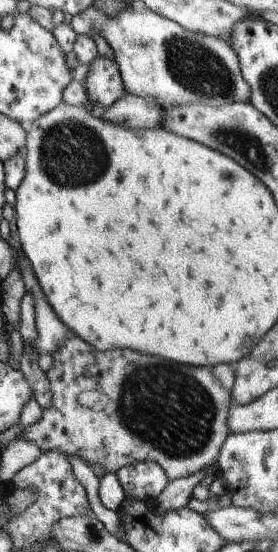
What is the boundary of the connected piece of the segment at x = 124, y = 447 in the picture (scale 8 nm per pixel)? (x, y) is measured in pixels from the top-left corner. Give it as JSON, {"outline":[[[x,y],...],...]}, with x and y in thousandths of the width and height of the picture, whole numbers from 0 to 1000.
{"outline":[[[248,598],[237,601],[234,616],[180,641],[183,663],[158,674],[176,692],[183,708],[183,732],[169,739],[144,741],[147,750],[112,770],[86,772],[61,792],[86,799],[126,804],[158,821],[162,817],[212,817],[241,828],[288,830],[317,844],[360,844],[381,859],[417,853],[453,835],[543,835],[568,841],[594,862],[615,868],[676,864],[683,859],[719,853],[723,848],[770,839],[788,822],[799,801],[820,792],[809,759],[824,736],[824,716],[831,714],[842,690],[842,661],[784,659],[741,665],[698,665],[687,661],[637,659],[633,656],[579,652],[550,643],[493,641],[464,632],[399,632],[396,636],[342,634],[324,623],[291,616]]]}

